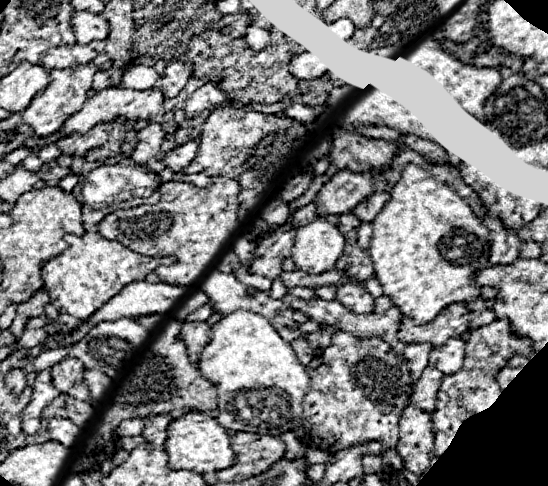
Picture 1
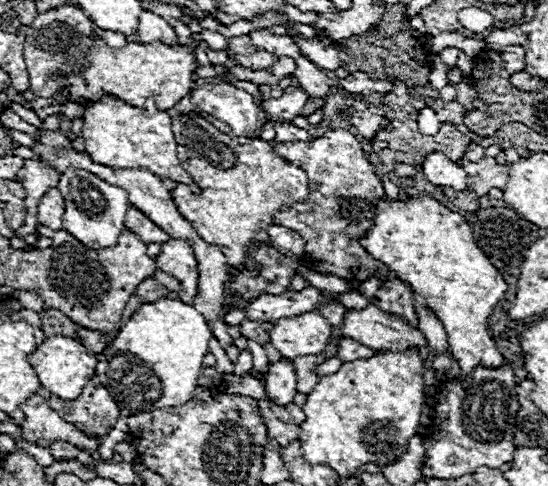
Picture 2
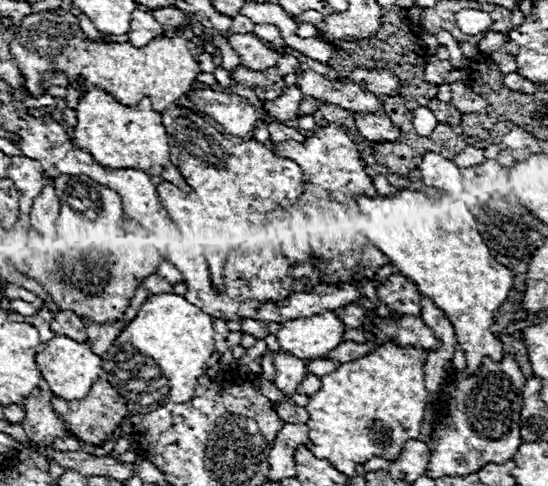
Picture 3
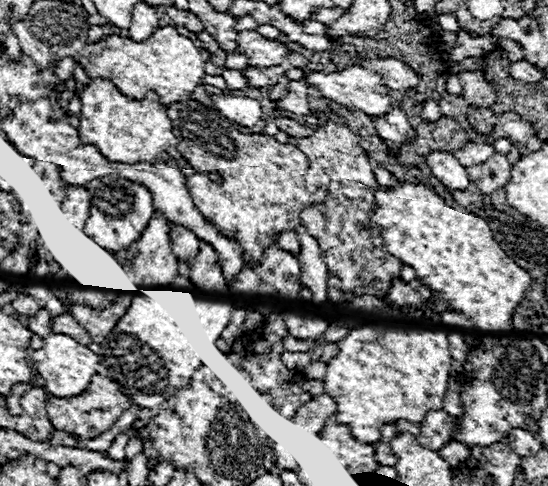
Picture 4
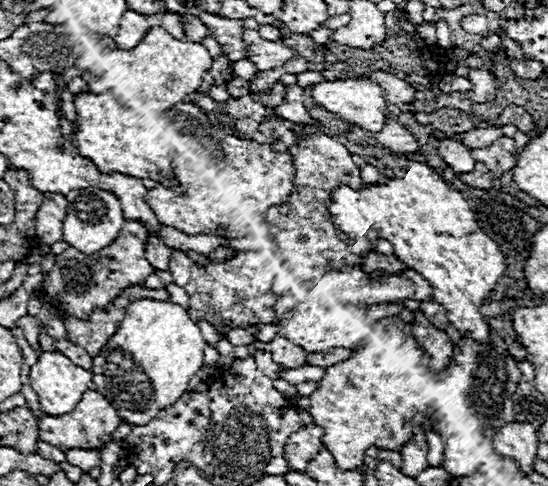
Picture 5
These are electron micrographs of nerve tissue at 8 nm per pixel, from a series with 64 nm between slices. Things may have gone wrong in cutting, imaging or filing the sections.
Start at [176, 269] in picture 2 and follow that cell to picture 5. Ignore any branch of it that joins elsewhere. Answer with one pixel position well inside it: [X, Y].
[239, 291]

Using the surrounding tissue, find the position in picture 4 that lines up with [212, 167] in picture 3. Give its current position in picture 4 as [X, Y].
[223, 159]

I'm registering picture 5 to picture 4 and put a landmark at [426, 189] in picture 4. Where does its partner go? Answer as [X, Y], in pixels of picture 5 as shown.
[430, 174]

